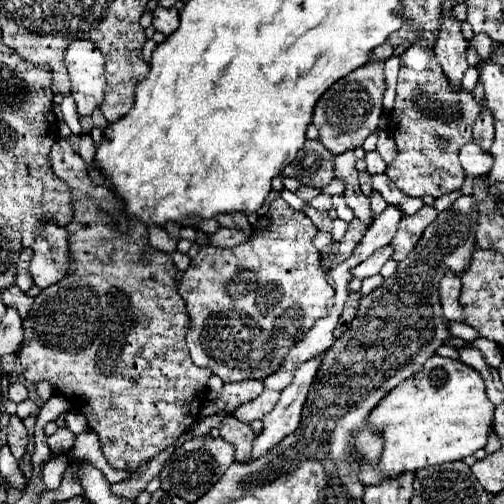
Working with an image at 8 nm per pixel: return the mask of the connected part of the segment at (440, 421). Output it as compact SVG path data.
M437 354L431 356L425 362L421 372L417 372L411 380L405 380L403 384L399 384L399 388L391 390L379 402L375 412L371 412L369 424L373 428L385 432L385 448L383 448L383 454L377 464L367 464L367 462L361 464L363 484L375 484L383 478L393 478L393 476L399 476L405 472L415 472L425 466L437 466L443 462L463 460L463 458L475 454L477 450L485 448L485 444L487 444L489 430L495 424L493 412L495 412L495 406L487 398L483 378L477 370L463 364L461 360L449 360L449 358L443 358Z

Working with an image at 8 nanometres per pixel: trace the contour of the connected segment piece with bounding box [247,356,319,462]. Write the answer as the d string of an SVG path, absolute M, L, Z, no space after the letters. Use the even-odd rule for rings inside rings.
M319 356L305 362L295 372L291 386L287 386L281 392L277 406L267 416L263 416L263 432L255 438L253 450L247 458L247 462L261 458L271 448L275 448L285 436L289 436L291 432L297 430L311 380L315 380L315 368L319 368Z

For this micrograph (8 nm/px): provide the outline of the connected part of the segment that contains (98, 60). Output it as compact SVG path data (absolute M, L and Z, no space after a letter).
M75 40L65 52L65 66L71 76L71 94L81 116L91 116L105 94L105 60L99 48L87 40Z

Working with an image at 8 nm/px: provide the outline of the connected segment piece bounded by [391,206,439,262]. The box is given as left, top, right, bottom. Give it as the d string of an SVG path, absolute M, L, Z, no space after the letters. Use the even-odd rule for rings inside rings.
M423 206L415 216L403 218L399 222L399 230L397 230L397 234L395 234L393 242L391 242L391 246L395 250L393 258L397 262L401 262L401 260L407 258L407 254L415 248L417 240L421 238L421 232L437 218L437 214L439 212L433 206Z

